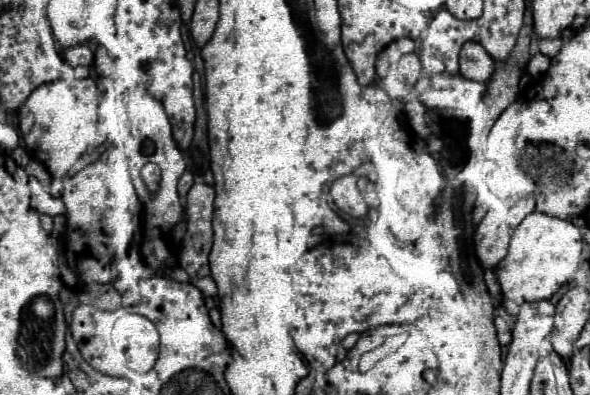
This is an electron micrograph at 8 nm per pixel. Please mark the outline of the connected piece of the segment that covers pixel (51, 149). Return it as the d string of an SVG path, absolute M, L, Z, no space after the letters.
M89 76L77 80L55 80L33 90L19 110L19 126L27 144L27 152L51 172L53 178L63 180L73 164L89 152L97 134L99 122L99 90Z

